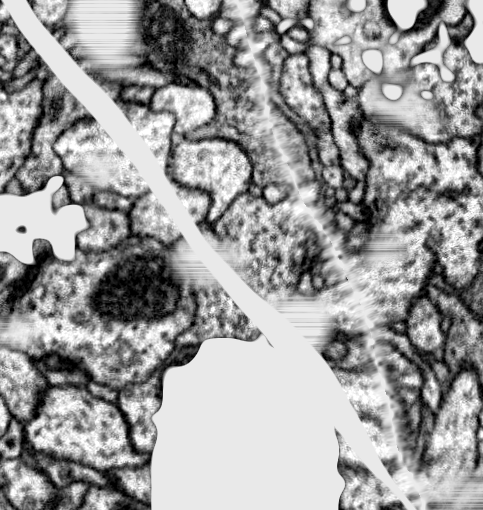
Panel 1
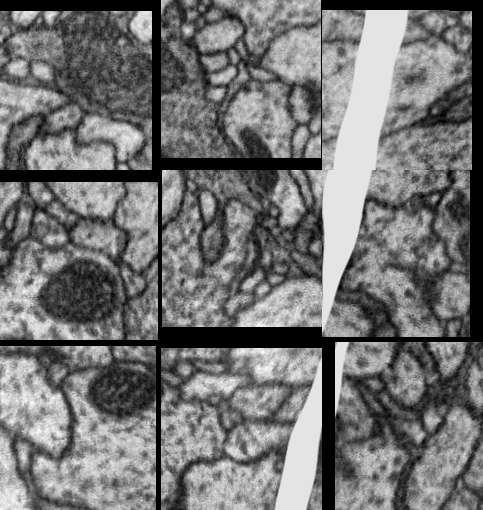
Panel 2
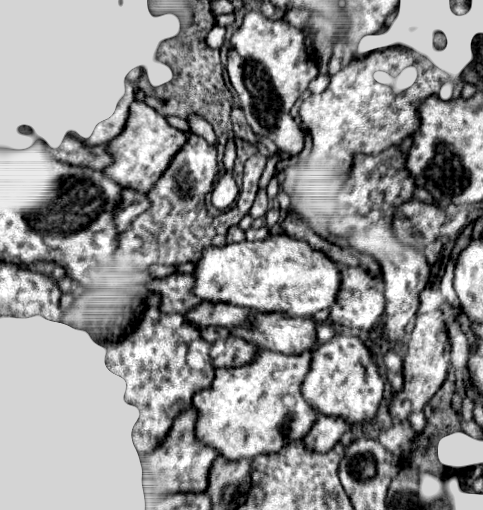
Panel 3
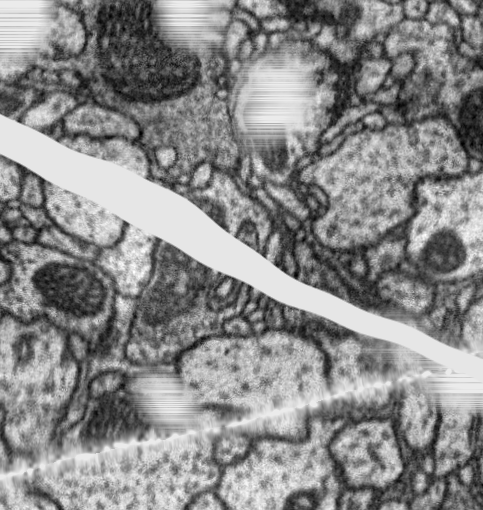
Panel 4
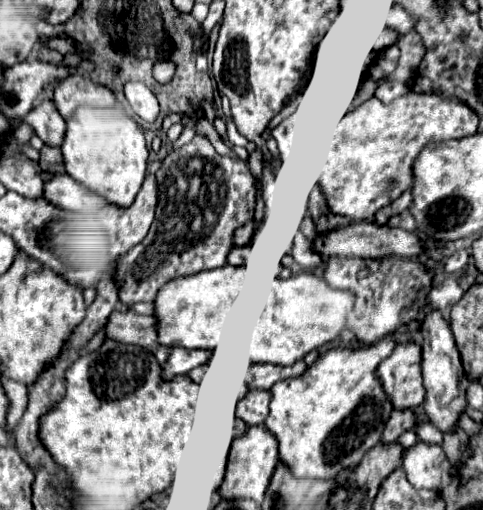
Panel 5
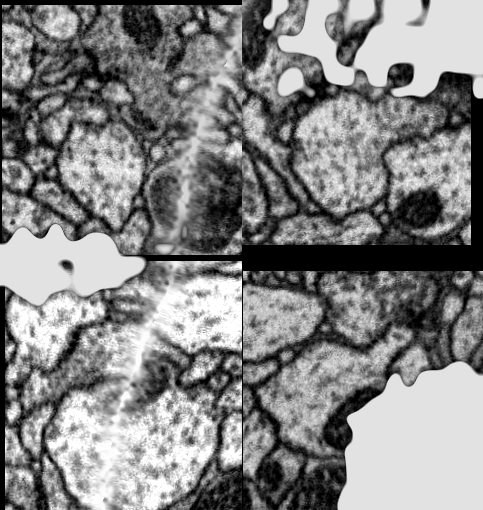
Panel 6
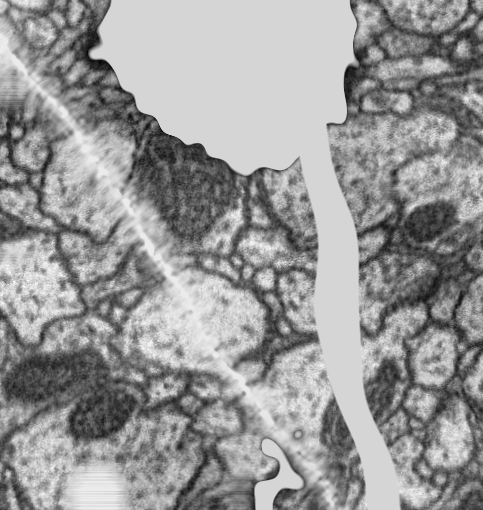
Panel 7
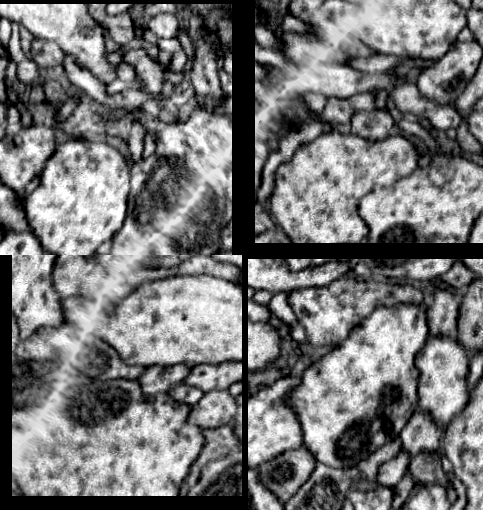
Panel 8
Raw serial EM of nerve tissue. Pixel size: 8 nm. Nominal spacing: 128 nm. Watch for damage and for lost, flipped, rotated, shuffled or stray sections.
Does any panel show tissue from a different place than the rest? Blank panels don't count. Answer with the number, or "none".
none

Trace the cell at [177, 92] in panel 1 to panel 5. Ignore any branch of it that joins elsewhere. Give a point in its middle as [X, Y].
[77, 90]

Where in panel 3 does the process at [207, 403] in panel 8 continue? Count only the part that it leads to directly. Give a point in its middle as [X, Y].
[231, 352]

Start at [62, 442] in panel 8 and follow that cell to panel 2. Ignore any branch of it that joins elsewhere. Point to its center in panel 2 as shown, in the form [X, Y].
[134, 423]

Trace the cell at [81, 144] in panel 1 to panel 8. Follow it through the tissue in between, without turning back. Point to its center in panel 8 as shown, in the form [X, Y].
[78, 207]

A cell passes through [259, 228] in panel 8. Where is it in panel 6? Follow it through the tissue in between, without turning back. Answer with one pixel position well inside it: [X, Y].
[283, 206]

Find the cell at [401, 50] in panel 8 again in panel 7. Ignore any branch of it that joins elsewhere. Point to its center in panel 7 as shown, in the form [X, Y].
[426, 4]

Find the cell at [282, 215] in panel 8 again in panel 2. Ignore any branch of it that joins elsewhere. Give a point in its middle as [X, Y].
[412, 169]

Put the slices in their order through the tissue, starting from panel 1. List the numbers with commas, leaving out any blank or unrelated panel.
1, 2, 3, 4, 5, 6, 7, 8

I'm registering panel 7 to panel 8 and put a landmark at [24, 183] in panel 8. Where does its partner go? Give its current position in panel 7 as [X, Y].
[35, 175]

